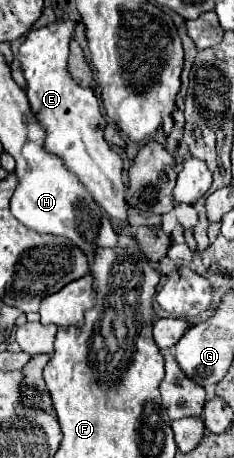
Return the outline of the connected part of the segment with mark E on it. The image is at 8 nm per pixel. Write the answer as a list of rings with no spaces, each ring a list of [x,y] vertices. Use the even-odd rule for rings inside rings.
[[[61,21],[27,35],[25,43],[19,47],[17,59],[27,81],[27,97],[33,115],[45,129],[45,151],[57,155],[65,167],[77,175],[85,189],[93,195],[95,203],[111,217],[115,225],[129,225],[125,185],[121,179],[123,161],[103,139],[105,117],[99,109],[99,101],[91,89],[77,85],[67,73],[69,41],[73,35],[73,23]]]

